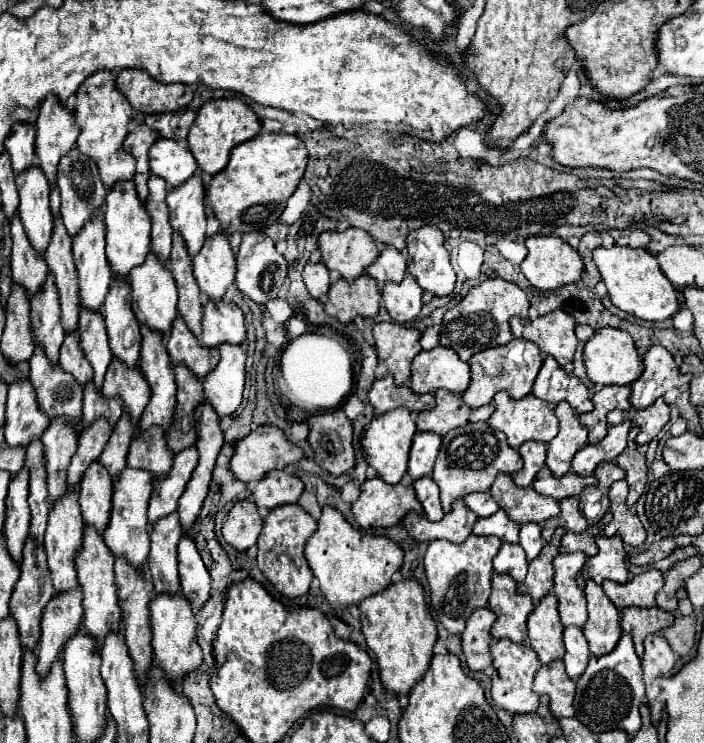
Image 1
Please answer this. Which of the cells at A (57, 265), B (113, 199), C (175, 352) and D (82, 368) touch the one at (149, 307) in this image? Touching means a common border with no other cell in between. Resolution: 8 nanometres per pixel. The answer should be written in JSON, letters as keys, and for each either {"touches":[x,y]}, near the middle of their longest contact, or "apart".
{"A":"apart","B":{"touches":[139,264]},"C":{"touches":[171,324]},"D":"apart"}

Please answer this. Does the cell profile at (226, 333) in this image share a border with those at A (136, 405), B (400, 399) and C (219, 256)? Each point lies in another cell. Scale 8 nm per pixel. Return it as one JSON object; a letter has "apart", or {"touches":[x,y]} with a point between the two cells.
{"A":"apart","B":"apart","C":{"touches":[213,299]}}

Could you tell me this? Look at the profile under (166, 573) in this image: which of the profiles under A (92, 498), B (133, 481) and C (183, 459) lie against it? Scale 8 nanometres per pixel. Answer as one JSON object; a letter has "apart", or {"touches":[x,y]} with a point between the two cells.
{"A":"apart","B":{"touches":[150,546]},"C":{"touches":[164,516]}}

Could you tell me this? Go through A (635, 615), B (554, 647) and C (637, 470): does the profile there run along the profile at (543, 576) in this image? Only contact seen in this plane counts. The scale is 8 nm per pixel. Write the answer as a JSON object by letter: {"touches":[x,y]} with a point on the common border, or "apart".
{"A":"apart","B":{"touches":[543,596]},"C":"apart"}

